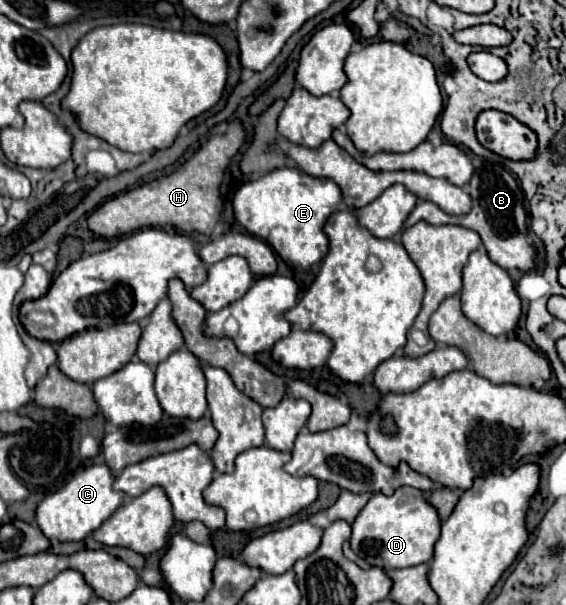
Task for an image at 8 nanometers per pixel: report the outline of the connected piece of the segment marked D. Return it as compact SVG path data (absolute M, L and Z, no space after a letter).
M400 487L392 497L374 493L366 507L358 513L352 523L350 545L354 553L366 559L370 565L382 569L412 567L426 563L434 557L434 543L440 535L438 511L428 503L424 491L414 487Z

